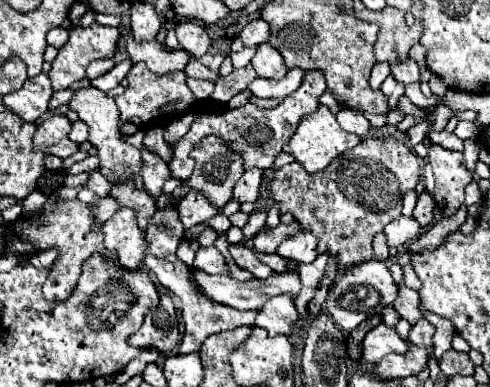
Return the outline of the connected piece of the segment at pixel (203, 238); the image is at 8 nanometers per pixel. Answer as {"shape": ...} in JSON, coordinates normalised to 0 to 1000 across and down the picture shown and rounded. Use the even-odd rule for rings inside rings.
{"shape":[[[422,584],[414,599],[406,599],[406,605],[386,605],[386,610],[373,610],[378,620],[402,620],[410,636],[431,636],[435,625],[439,625],[439,615],[443,615],[443,599],[431,589],[431,584]]]}

